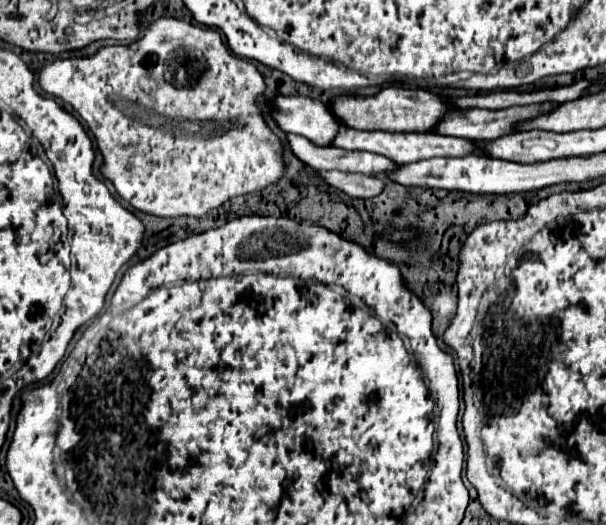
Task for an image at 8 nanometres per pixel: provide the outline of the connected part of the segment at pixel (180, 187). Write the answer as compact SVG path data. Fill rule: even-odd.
M160 18L152 24L152 28L146 28L146 34L130 44L130 46L106 46L100 48L94 56L90 58L66 58L66 60L56 60L48 66L44 66L40 70L40 86L44 92L52 94L52 96L60 96L64 102L72 104L72 108L80 114L80 118L88 124L88 128L92 130L96 144L104 156L104 164L102 164L102 174L112 180L116 192L130 202L134 208L146 212L146 214L154 214L154 216L204 216L210 208L216 208L220 204L224 204L226 200L230 200L232 196L240 196L240 194L248 194L248 192L256 192L256 190L264 190L268 184L274 184L282 178L282 144L280 140L270 132L270 128L266 126L260 110L256 108L256 96L264 94L265 83L263 77L256 70L254 64L250 64L244 58L234 56L224 44L218 32L214 30L206 30L200 26L192 26L188 22L182 20L174 20L174 18Z

